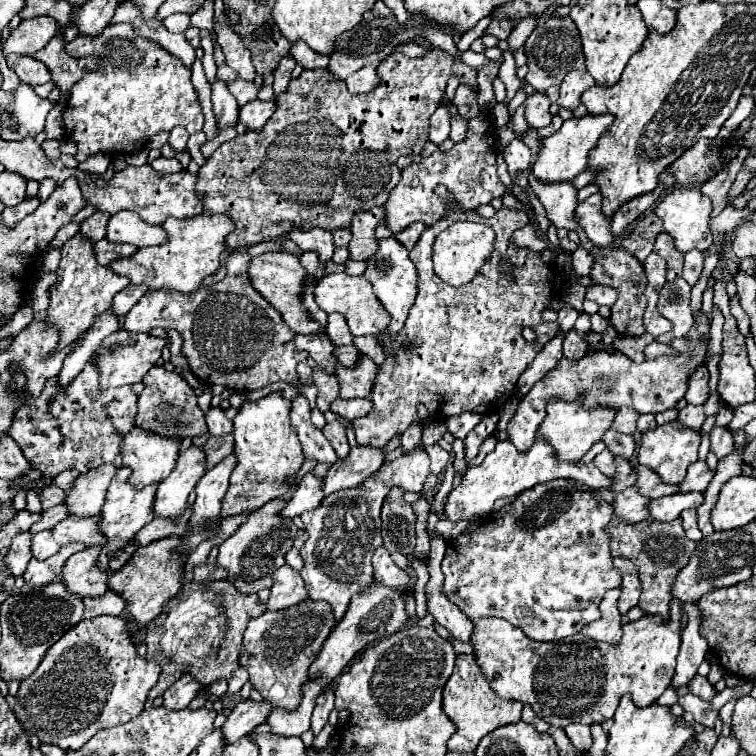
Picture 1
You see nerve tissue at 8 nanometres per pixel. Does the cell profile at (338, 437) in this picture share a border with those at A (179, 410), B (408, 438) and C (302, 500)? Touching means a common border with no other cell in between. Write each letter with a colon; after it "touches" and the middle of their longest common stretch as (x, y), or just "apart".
A: apart
B: apart
C: apart

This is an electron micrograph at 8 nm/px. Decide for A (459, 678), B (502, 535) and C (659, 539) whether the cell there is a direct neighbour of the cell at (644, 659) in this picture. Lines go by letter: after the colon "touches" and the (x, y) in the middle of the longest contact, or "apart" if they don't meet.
A: touches (505, 697)
B: touches (524, 632)
C: touches (660, 615)

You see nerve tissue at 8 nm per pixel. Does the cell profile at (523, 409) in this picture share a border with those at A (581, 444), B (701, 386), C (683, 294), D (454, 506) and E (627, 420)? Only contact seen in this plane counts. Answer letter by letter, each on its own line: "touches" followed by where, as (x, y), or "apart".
A: touches (570, 401)
B: touches (690, 377)
C: touches (691, 327)
D: touches (519, 450)
E: touches (631, 409)

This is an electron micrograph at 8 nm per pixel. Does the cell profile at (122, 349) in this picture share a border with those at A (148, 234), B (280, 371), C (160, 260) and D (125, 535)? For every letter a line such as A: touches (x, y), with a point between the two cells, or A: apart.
A: apart
B: touches (134, 330)
C: apart
D: apart

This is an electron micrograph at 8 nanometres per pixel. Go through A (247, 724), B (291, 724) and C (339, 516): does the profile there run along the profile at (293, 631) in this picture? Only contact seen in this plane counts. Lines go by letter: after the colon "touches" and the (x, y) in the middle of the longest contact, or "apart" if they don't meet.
A: touches (269, 703)
B: touches (299, 702)
C: touches (328, 604)

